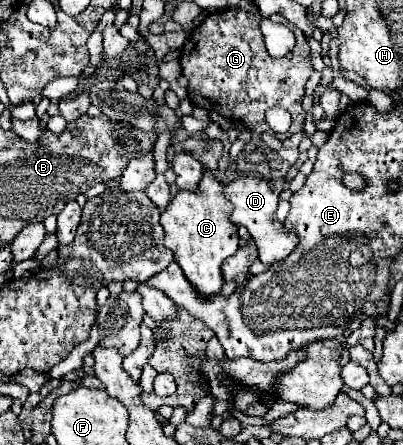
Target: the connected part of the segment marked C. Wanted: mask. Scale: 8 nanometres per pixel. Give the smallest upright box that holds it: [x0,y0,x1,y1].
[160,170,238,298]

